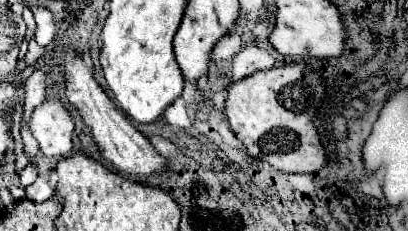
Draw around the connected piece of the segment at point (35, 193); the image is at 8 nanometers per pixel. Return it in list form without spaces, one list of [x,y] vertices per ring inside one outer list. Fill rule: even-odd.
[[[37,178],[31,186],[25,188],[25,194],[27,194],[29,200],[43,202],[43,200],[49,200],[55,194],[55,188],[51,186],[51,182],[47,178]]]

